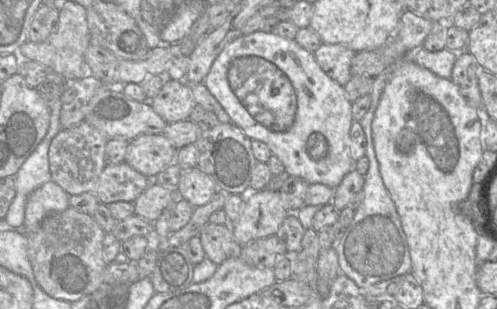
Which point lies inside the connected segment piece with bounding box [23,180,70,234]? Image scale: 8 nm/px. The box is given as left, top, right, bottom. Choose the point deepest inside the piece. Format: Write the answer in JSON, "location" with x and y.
{"location":[49,198]}

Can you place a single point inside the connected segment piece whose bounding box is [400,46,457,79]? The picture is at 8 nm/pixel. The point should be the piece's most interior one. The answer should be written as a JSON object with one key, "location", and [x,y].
{"location":[441,63]}

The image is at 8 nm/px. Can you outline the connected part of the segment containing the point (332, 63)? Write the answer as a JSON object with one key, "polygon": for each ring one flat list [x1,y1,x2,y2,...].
{"polygon":[[323,43,313,52,322,70,335,82,344,86,352,78,351,61,356,52,341,45]]}

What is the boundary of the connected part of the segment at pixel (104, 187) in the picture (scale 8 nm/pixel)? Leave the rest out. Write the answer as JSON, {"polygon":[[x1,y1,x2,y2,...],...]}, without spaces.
{"polygon":[[125,161,106,165,100,175,95,195,105,205,118,201,134,202,153,179,139,173]]}

